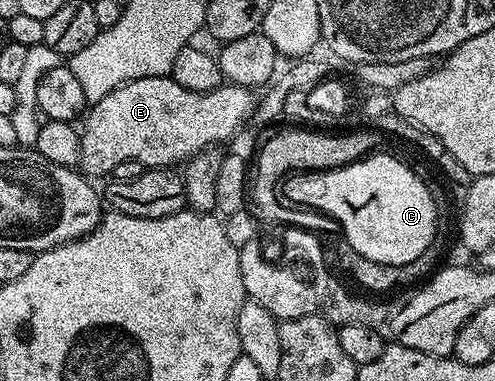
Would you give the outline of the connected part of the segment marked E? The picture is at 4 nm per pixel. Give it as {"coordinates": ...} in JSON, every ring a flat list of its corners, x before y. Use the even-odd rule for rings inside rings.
{"coordinates":[[172,75,167,76,148,76,147,78,139,78,132,80,126,84,120,84,115,90,111,90,111,94,107,94,103,98,92,101,91,107,84,113,83,121,85,125,80,125,79,131,81,134,81,163,79,165,80,171,86,177,94,178,93,176,106,176,108,177,115,170,115,166,120,166,123,162,131,162,137,160,143,165,145,169,150,168,169,168,173,163,178,166,184,165,186,162,193,159,194,156,200,156,202,152,212,149,213,144,221,144,224,140,229,140,245,123,248,122,249,116,254,115,255,112,255,96,254,93,248,88,239,88,228,82,221,85,211,92,196,92,195,90,183,90,183,86,179,86,179,82,175,82]]}

